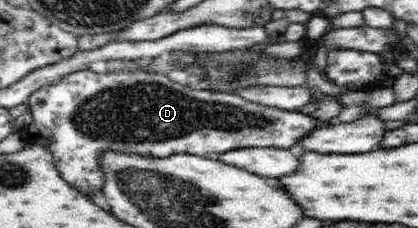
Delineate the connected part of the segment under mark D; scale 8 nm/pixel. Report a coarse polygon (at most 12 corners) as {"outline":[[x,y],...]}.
{"outline":[[75,71],[26,105],[25,144],[102,191],[106,152],[292,148],[308,114],[164,74]]}

